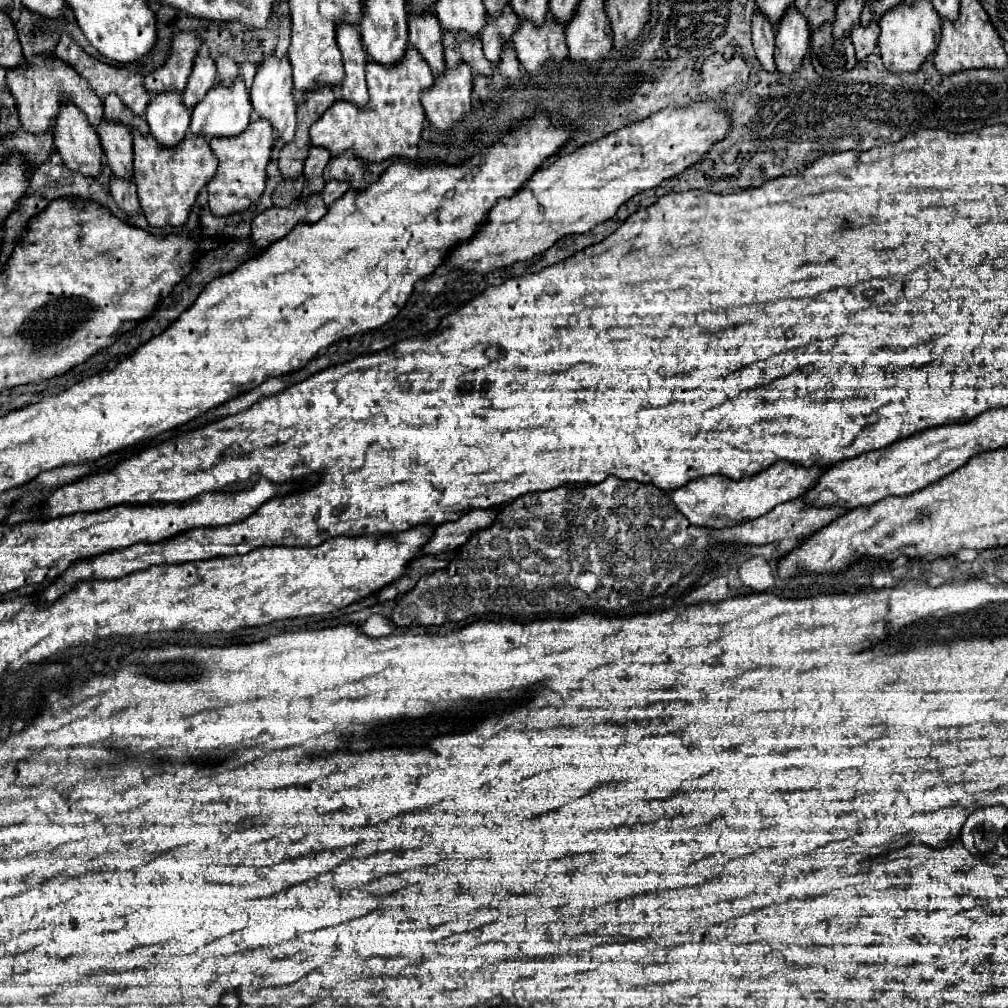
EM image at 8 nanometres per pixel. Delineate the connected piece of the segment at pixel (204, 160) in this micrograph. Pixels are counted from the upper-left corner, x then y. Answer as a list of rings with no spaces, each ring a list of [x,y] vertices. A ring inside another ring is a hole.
[[[132,130],[134,136],[134,178],[138,184],[138,200],[148,224],[156,230],[180,228],[190,214],[192,204],[196,202],[198,192],[212,180],[218,160],[208,146],[204,136],[188,134],[174,148],[158,144],[152,136],[142,136],[138,130]]]

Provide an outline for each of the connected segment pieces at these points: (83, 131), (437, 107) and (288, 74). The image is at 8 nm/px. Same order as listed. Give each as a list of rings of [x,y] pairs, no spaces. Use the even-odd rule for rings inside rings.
[[[64,100],[54,124],[54,146],[70,170],[84,176],[98,176],[102,168],[102,148],[98,132],[74,102]]]
[[[468,64],[446,68],[420,96],[428,120],[438,130],[452,130],[472,108],[472,70]]]
[[[276,54],[266,56],[260,62],[258,72],[254,76],[254,82],[252,82],[252,88],[250,88],[250,100],[252,100],[252,108],[254,108],[256,116],[266,118],[274,126],[276,134],[282,140],[292,140],[294,130],[296,130],[296,100],[294,100],[292,90],[294,90],[294,86],[292,86],[292,68],[290,68],[288,58],[286,56],[278,58]]]

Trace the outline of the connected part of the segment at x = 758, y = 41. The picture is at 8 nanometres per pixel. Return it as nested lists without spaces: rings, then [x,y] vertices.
[[[754,10],[752,42],[754,42],[754,50],[756,50],[762,66],[768,72],[774,72],[776,70],[776,64],[774,64],[774,26],[772,26],[772,22],[768,22],[768,18],[760,10]]]

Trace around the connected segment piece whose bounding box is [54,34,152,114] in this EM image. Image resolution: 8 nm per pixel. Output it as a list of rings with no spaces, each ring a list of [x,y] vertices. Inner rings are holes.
[[[62,34],[56,50],[54,50],[56,58],[72,64],[74,70],[80,72],[80,76],[84,76],[88,82],[90,82],[90,88],[100,96],[100,98],[106,98],[110,92],[116,92],[124,102],[126,106],[130,106],[136,114],[142,114],[150,102],[150,92],[144,88],[144,82],[142,82],[142,76],[140,74],[132,74],[132,72],[126,72],[126,70],[120,70],[116,66],[110,66],[110,64],[104,64],[96,58],[92,58],[90,54],[86,54],[68,34]]]

